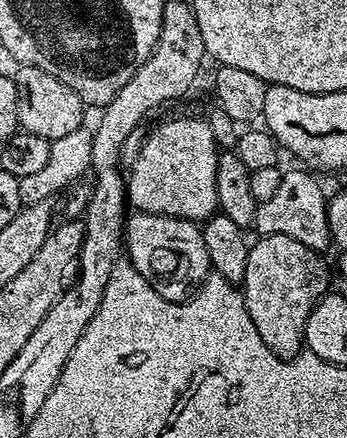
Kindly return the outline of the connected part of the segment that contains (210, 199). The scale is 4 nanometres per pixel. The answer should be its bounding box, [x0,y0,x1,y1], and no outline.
[126,116,218,222]

